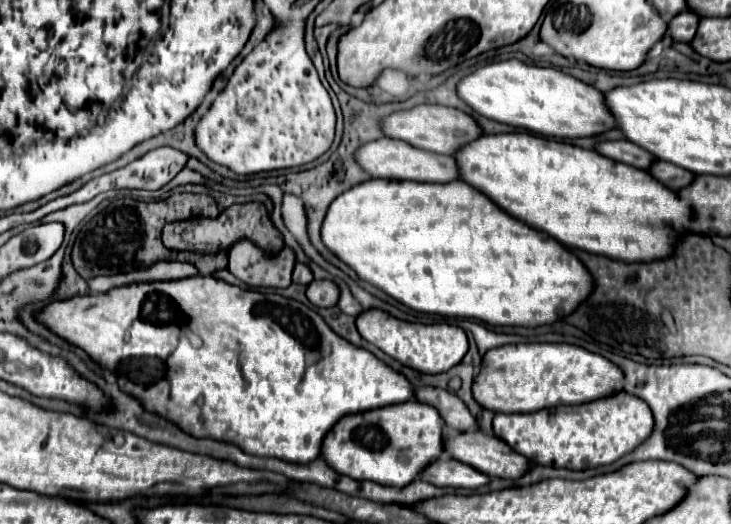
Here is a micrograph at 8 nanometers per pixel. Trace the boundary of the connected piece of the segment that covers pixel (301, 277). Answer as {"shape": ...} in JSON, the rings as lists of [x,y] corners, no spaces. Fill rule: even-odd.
{"shape":[[[296,263],[296,267],[294,267],[294,273],[292,273],[292,281],[294,283],[302,283],[302,285],[308,285],[308,283],[312,283],[312,271],[310,271],[310,267],[308,265],[304,265],[304,263]]]}

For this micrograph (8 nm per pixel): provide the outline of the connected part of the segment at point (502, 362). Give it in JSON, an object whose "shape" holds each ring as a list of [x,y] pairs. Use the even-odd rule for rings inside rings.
{"shape":[[[518,343],[518,345],[506,345],[498,349],[490,349],[484,355],[484,367],[474,377],[472,383],[472,397],[476,403],[484,409],[490,409],[494,413],[534,413],[546,407],[556,405],[580,405],[586,401],[596,401],[600,397],[614,395],[622,391],[622,371],[604,359],[602,355],[590,353],[584,347],[568,345],[568,343]]]}

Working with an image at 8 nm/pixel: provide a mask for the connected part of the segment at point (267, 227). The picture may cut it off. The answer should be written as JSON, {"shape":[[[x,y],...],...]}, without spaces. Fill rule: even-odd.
{"shape":[[[258,201],[254,203],[242,203],[242,205],[230,205],[228,209],[224,209],[218,217],[208,219],[208,217],[196,217],[196,219],[186,219],[186,221],[176,221],[176,223],[168,223],[162,229],[162,241],[168,249],[174,251],[194,251],[194,243],[208,243],[208,249],[204,253],[218,253],[220,249],[228,249],[234,241],[248,237],[250,241],[258,243],[260,247],[264,247],[264,251],[280,251],[280,247],[284,245],[282,241],[282,233],[274,227],[274,223],[270,221],[270,215],[266,211],[266,207]]]}

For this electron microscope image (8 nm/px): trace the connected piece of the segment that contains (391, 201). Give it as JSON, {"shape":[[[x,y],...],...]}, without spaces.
{"shape":[[[370,179],[338,195],[322,223],[322,241],[362,279],[422,313],[478,319],[488,325],[540,327],[568,317],[592,293],[590,271],[550,235],[528,227],[466,181],[416,183]]]}

